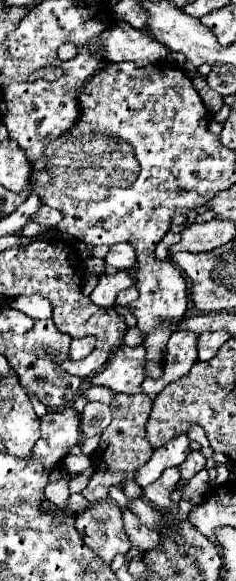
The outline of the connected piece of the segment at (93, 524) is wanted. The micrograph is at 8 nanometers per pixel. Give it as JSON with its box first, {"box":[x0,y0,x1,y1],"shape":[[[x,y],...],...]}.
{"box":[75,502,131,564],"shape":[[[113,502],[91,504],[75,516],[75,526],[77,532],[81,532],[83,542],[107,564],[111,564],[115,554],[127,554],[131,548],[123,530],[121,508]]]}

